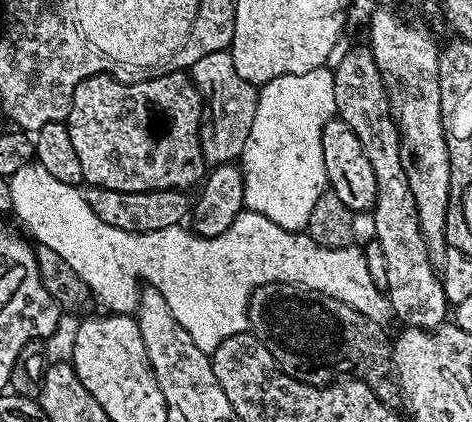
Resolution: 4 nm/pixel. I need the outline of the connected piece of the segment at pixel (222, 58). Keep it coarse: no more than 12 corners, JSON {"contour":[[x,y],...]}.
{"contour":[[230,51],[197,58],[189,75],[205,109],[201,154],[236,163],[253,130],[259,88]]}

